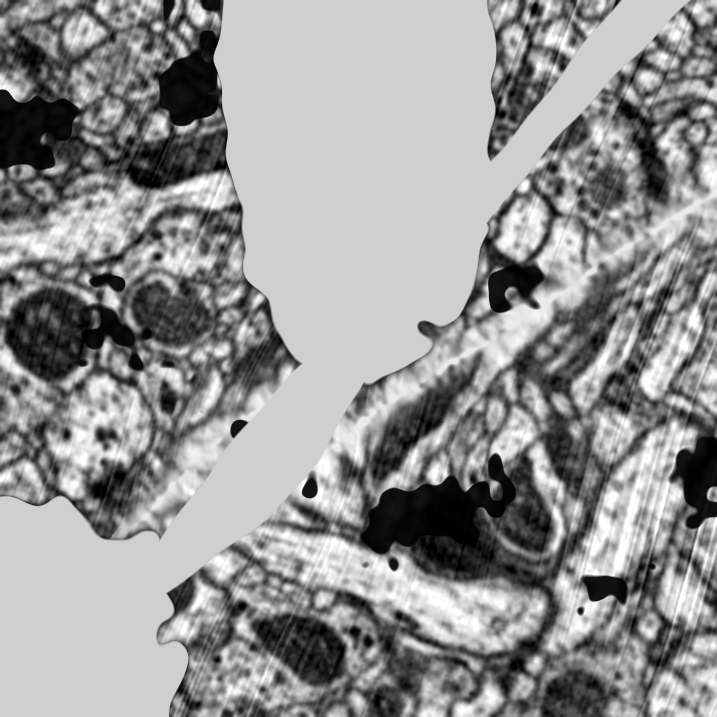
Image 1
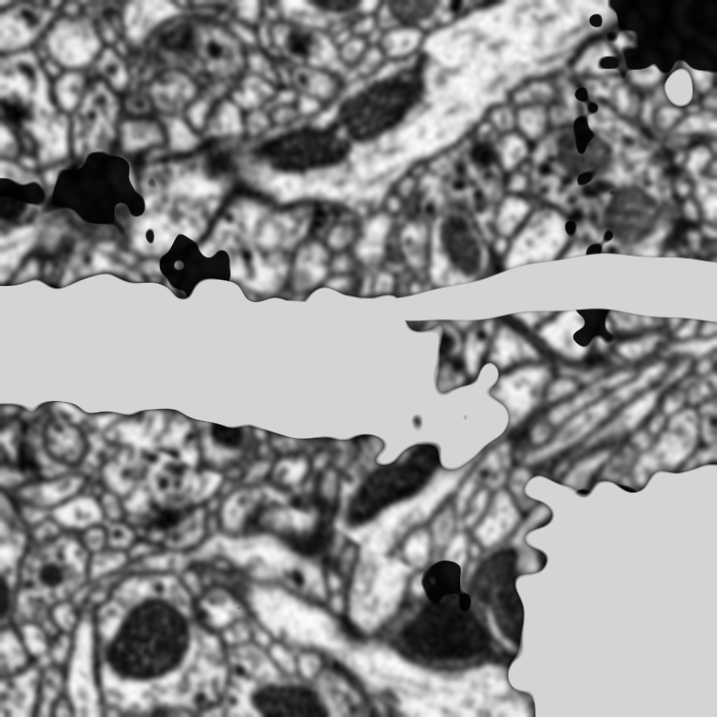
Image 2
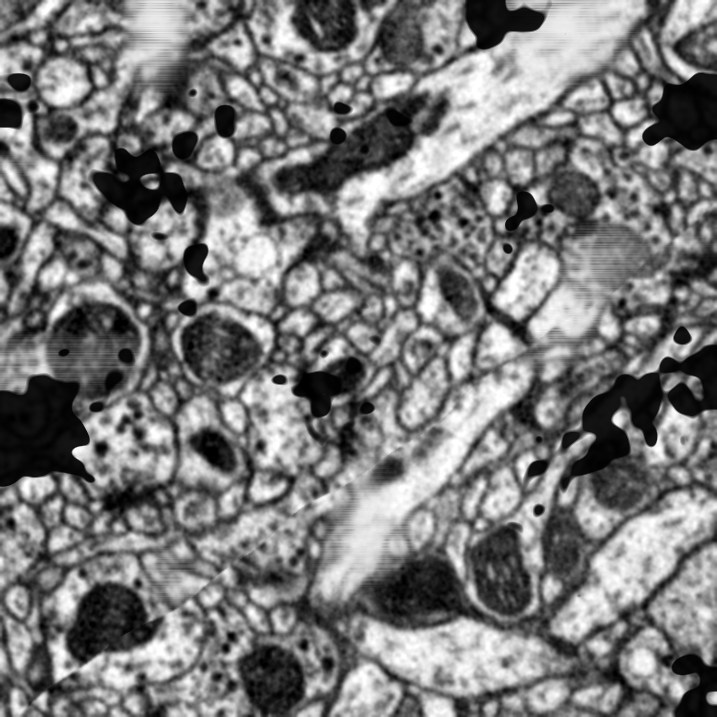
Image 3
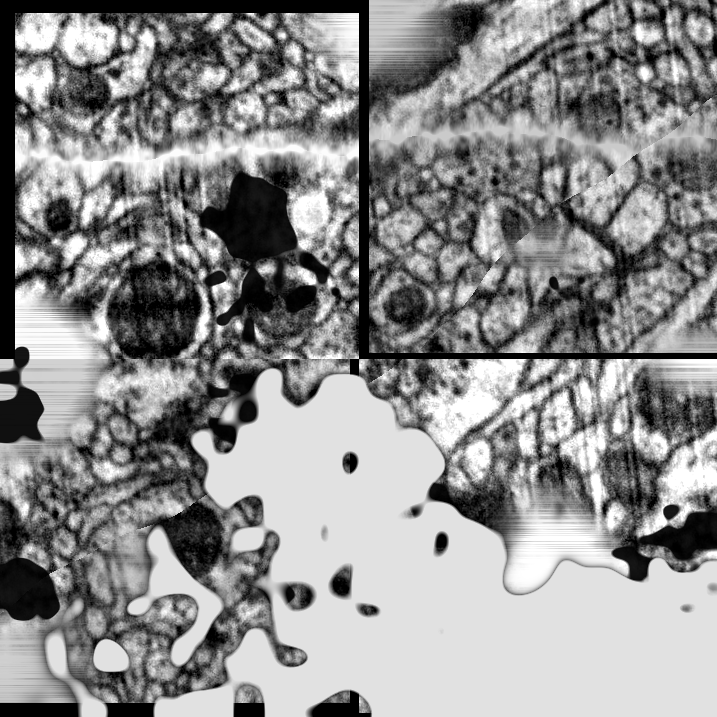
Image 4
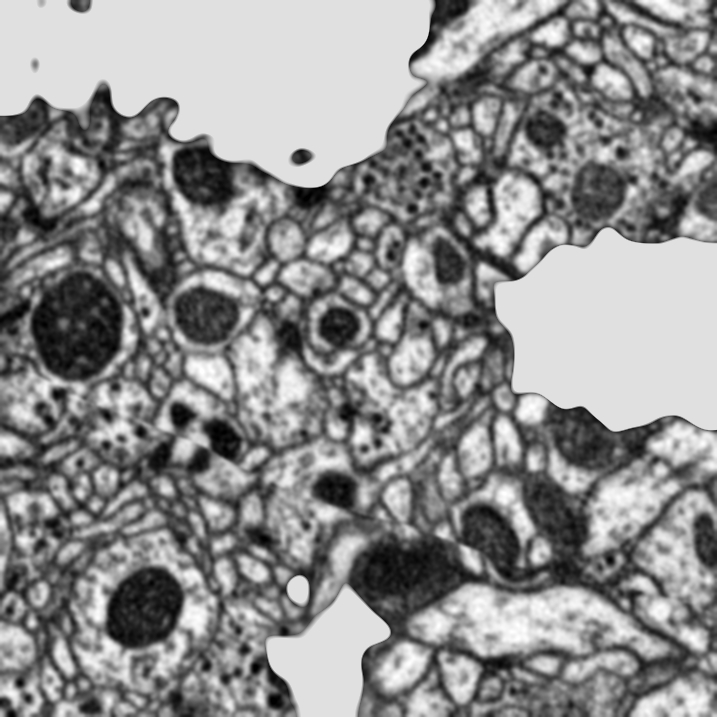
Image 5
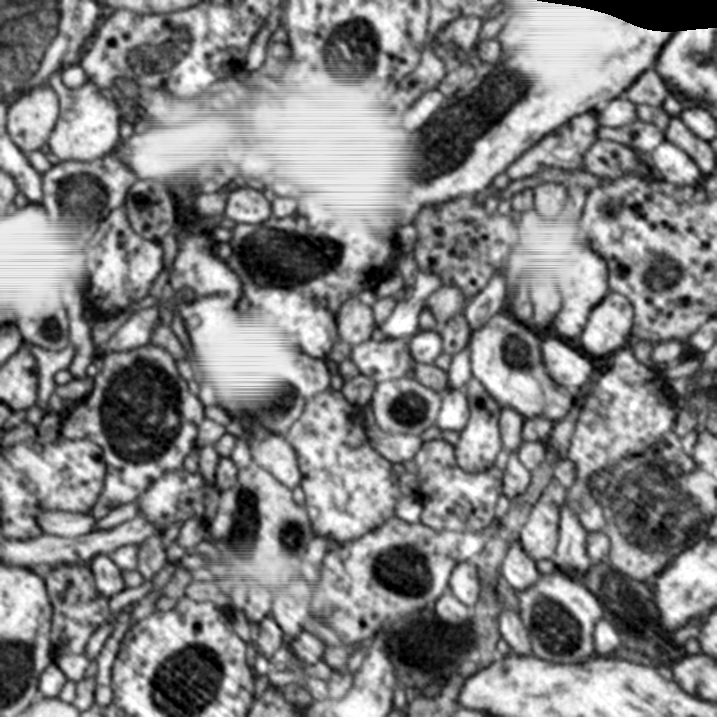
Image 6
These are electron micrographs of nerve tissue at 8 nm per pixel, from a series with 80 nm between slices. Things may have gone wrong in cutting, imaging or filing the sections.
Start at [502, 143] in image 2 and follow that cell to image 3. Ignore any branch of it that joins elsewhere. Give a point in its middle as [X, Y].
[497, 195]

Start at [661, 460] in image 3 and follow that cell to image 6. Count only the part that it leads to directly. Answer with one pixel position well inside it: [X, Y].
[712, 454]

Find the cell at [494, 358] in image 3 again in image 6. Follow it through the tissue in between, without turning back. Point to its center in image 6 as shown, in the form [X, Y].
[564, 364]

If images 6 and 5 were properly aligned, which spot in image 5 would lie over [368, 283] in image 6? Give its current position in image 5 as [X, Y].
[305, 202]

